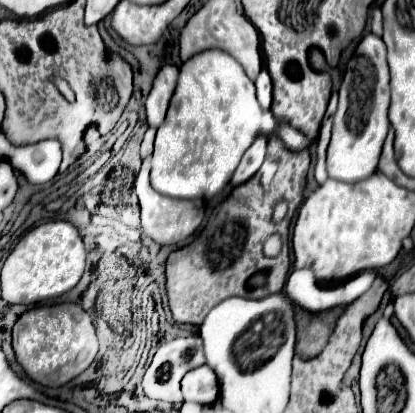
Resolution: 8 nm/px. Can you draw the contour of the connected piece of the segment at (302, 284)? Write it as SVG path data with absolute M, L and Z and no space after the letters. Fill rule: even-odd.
M301 268L289 274L285 292L295 300L297 306L309 312L323 312L333 306L351 304L369 290L375 278L377 274L373 270L365 270L341 284L329 286L329 284L319 284L309 268Z

